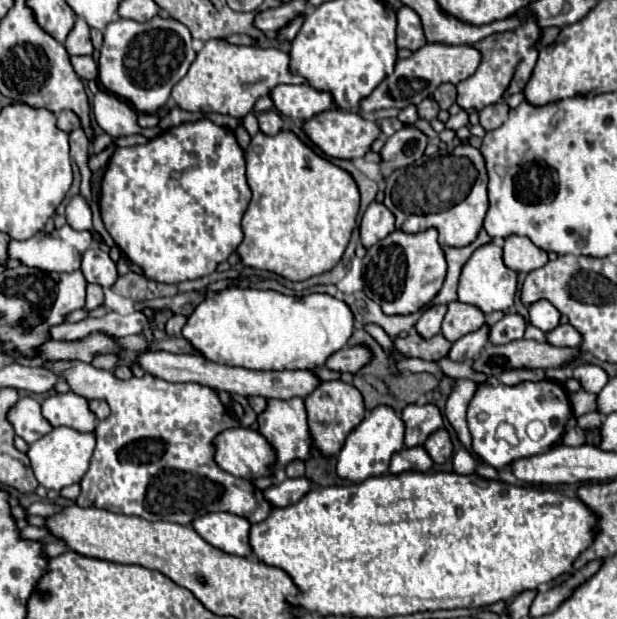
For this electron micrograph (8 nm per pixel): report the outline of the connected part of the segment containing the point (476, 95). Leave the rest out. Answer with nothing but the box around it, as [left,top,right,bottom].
[457,18,541,110]

